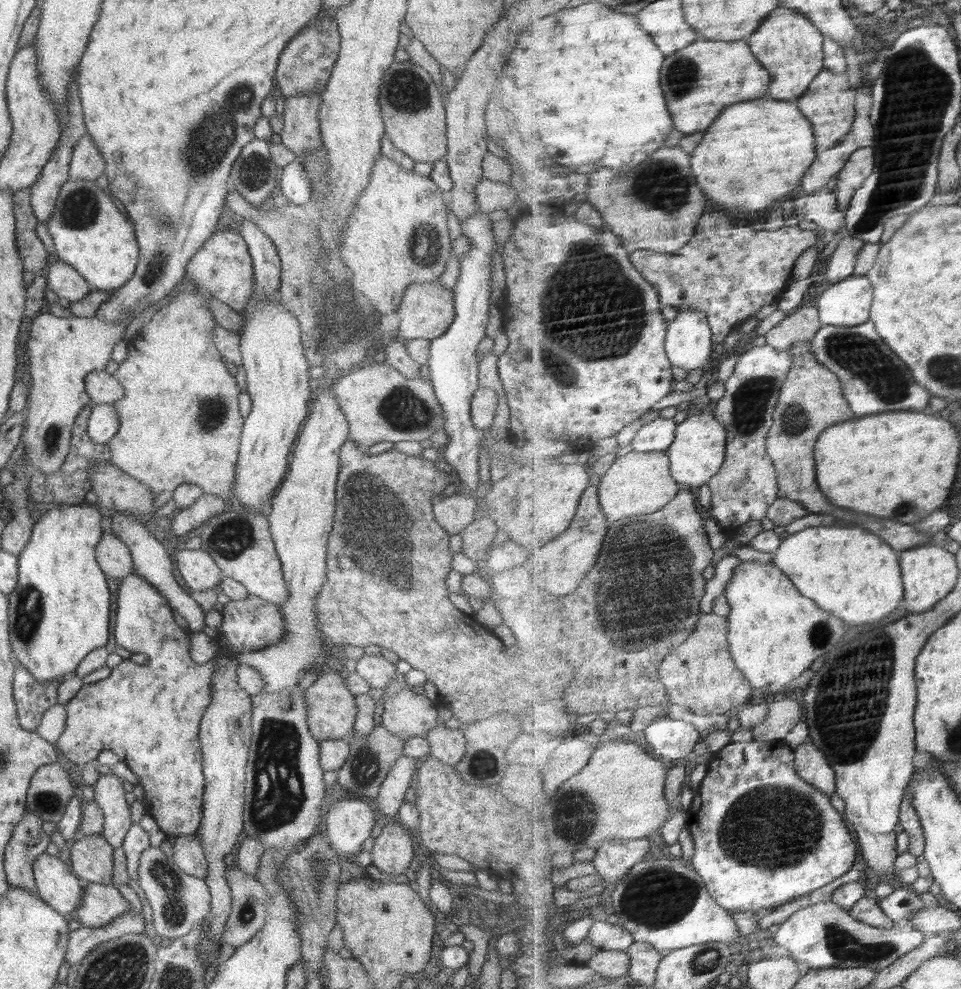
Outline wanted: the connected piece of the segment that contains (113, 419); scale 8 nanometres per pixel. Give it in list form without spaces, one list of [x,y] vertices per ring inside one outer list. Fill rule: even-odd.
[[[97,404],[88,417],[88,436],[96,444],[107,444],[116,434],[120,418],[116,409],[110,404]]]

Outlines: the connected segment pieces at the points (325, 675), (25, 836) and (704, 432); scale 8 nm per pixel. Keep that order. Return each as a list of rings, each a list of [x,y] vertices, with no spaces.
[[[325,670],[304,692],[308,703],[308,730],[320,740],[338,740],[353,730],[357,710],[355,695],[346,686],[345,680],[334,670]]]
[[[26,808],[20,822],[6,843],[4,870],[9,885],[16,885],[36,893],[33,874],[34,861],[45,853],[51,840],[42,829],[42,818]]]
[[[690,414],[678,426],[676,440],[668,448],[672,474],[684,487],[704,487],[709,484],[727,462],[729,436],[727,425],[715,414]]]

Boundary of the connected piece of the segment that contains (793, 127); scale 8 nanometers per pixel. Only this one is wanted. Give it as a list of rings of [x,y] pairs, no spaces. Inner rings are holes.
[[[770,96],[726,108],[692,158],[700,186],[722,204],[738,206],[742,194],[748,192],[750,210],[774,206],[803,186],[804,177],[818,160],[815,125],[800,110],[799,102]]]

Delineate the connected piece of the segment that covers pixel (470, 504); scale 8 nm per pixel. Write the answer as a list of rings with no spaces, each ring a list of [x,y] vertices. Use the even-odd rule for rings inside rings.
[[[453,492],[451,496],[433,505],[433,514],[450,536],[458,535],[475,520],[478,503],[475,496]]]

